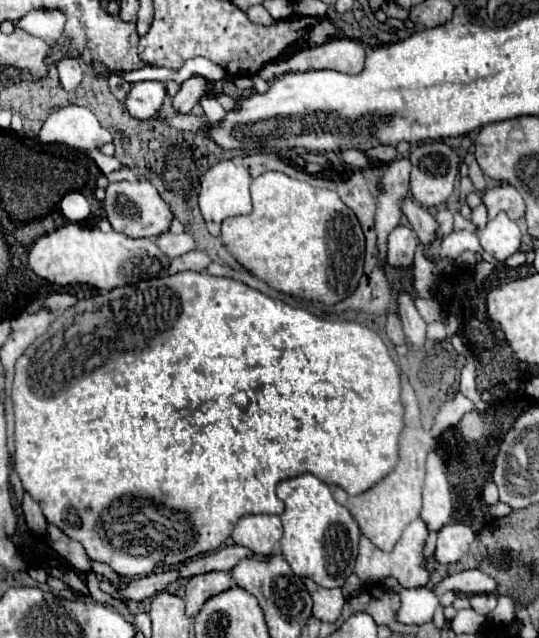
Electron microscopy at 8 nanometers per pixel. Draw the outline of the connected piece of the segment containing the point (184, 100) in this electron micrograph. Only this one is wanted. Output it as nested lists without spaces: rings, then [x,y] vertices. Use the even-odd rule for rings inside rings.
[[[193,75],[187,81],[183,81],[181,83],[181,89],[173,97],[173,107],[177,111],[181,111],[181,113],[189,113],[193,109],[193,105],[205,93],[205,83],[215,83],[215,81],[209,81],[209,79],[201,77],[201,75]]]

